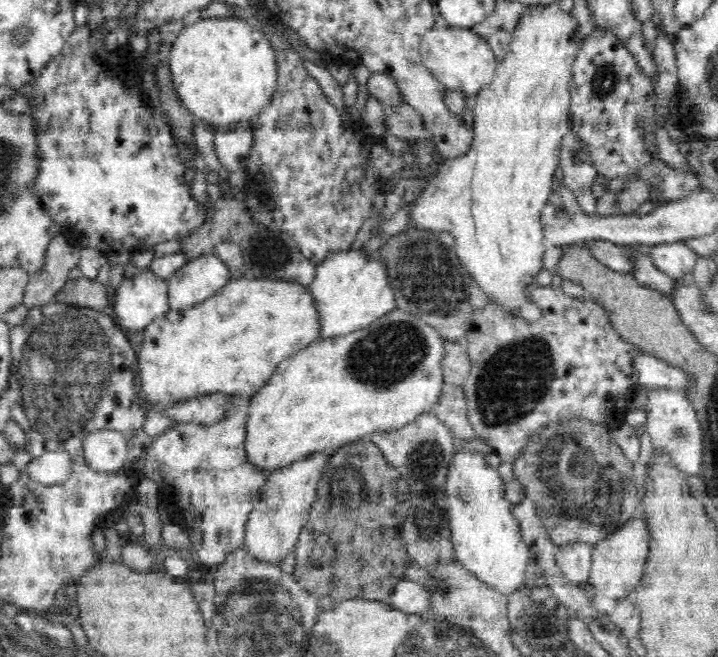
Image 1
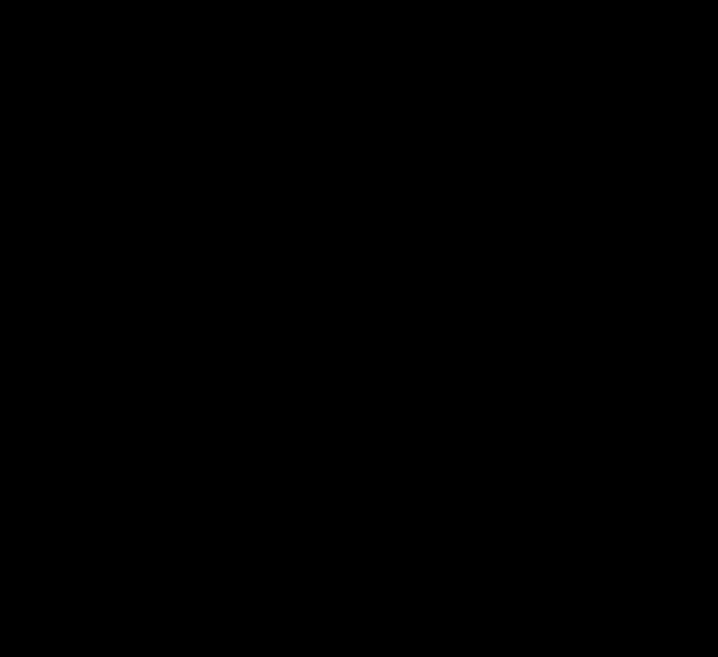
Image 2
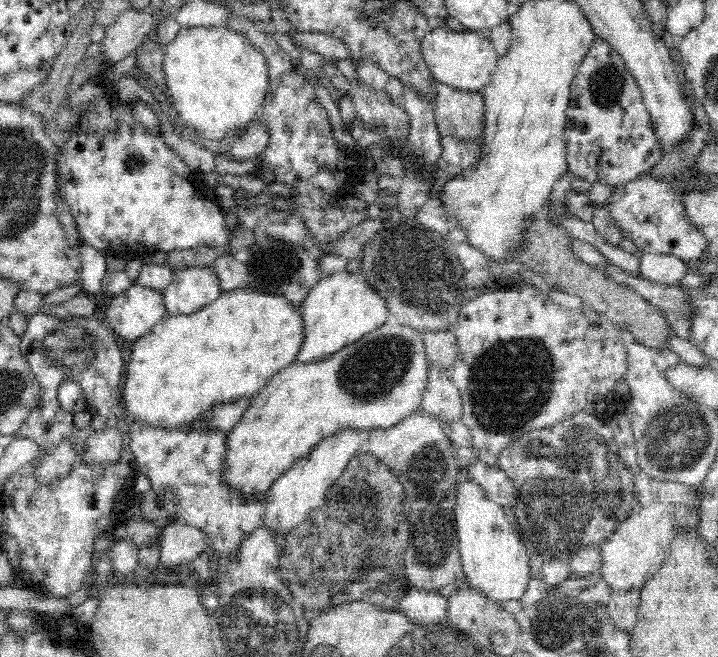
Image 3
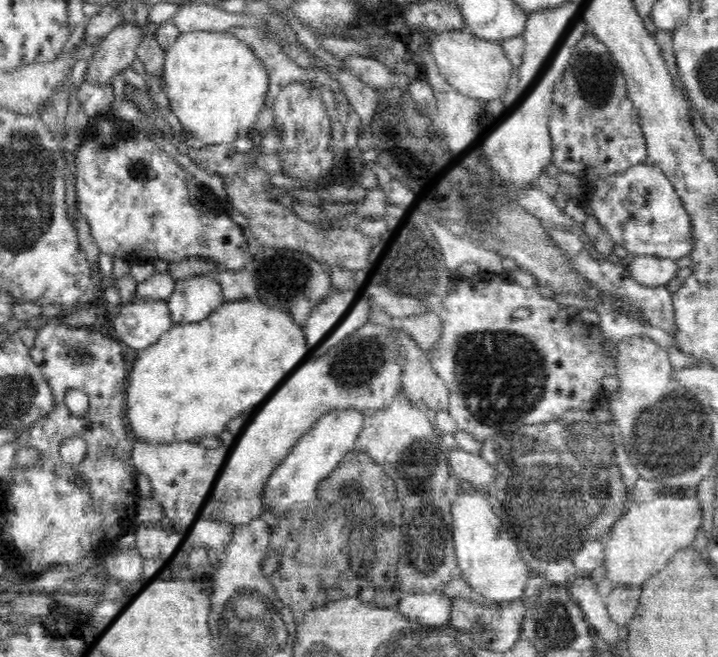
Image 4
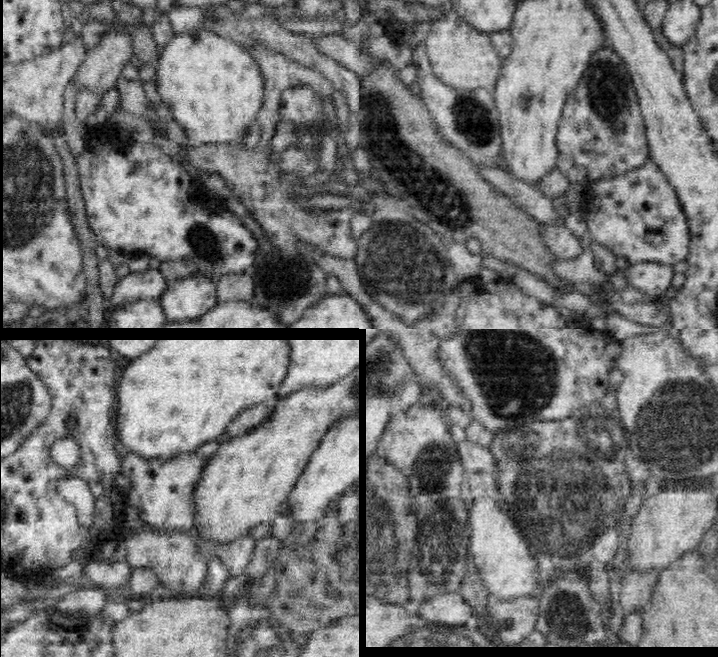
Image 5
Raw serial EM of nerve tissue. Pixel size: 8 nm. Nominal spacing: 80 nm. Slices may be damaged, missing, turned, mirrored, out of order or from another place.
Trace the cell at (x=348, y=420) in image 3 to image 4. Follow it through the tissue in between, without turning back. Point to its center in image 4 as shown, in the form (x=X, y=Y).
(x=364, y=372)

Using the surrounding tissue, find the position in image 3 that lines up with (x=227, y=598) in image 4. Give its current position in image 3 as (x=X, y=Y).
(x=234, y=603)

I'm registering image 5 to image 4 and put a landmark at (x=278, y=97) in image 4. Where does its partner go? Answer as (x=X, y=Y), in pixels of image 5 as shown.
(x=277, y=94)

